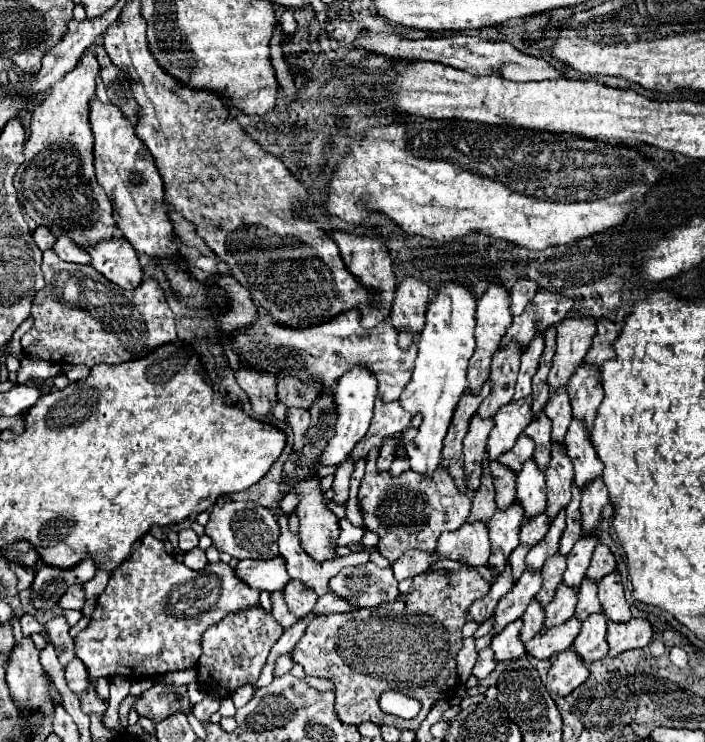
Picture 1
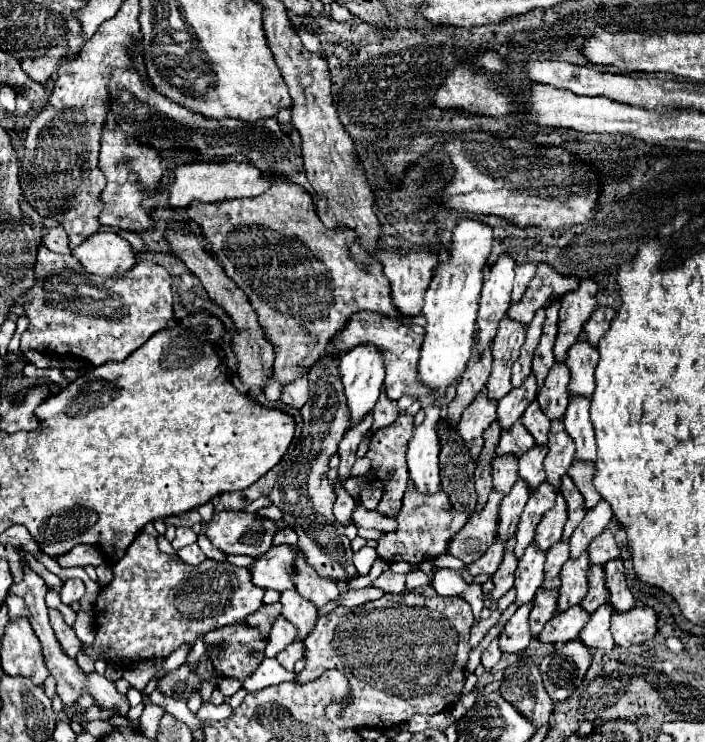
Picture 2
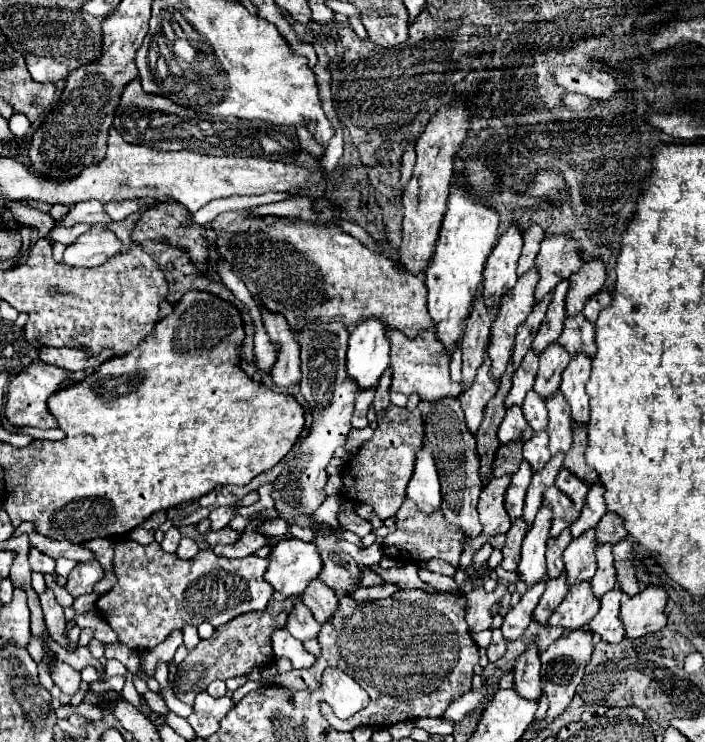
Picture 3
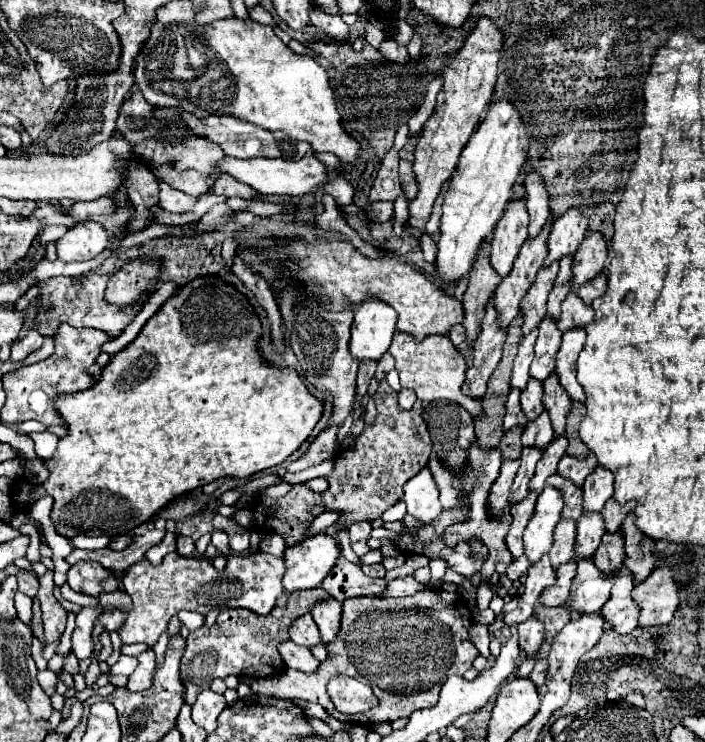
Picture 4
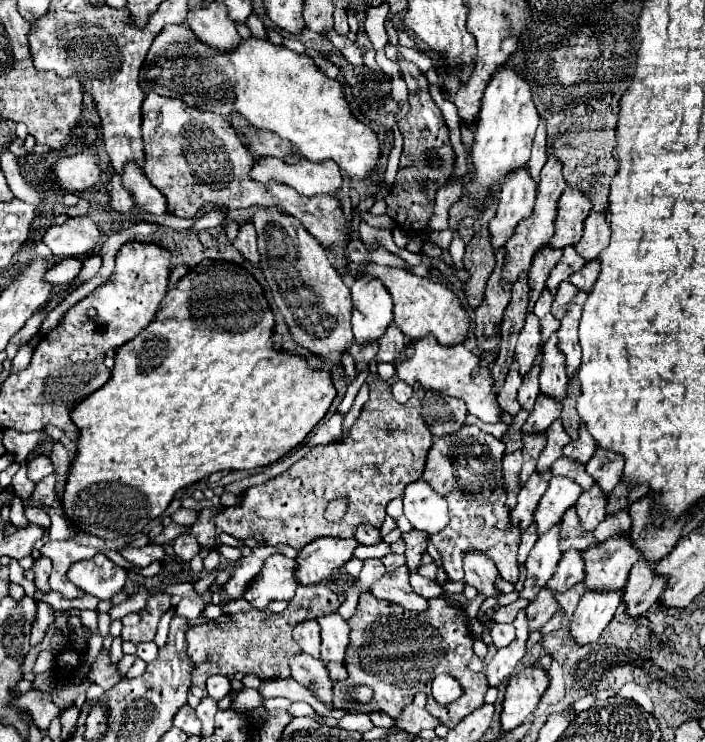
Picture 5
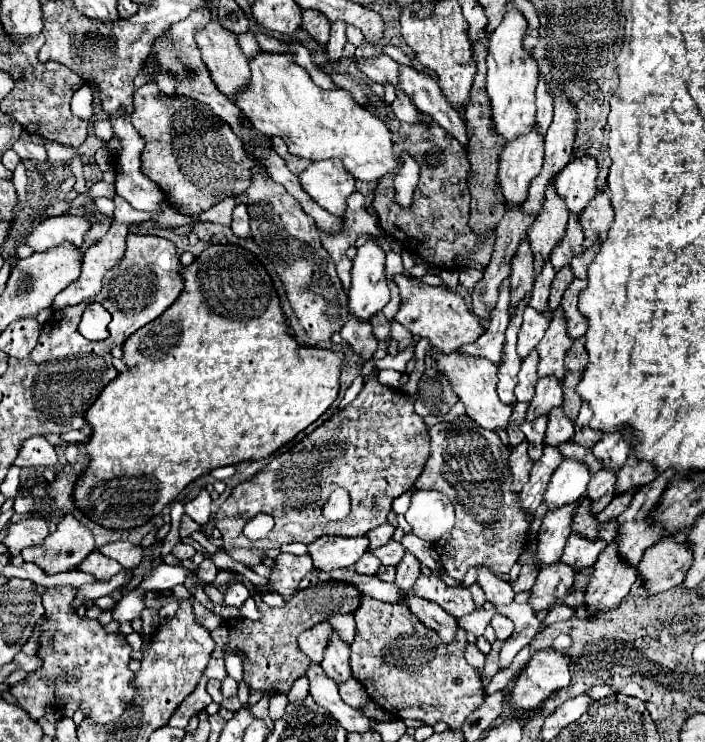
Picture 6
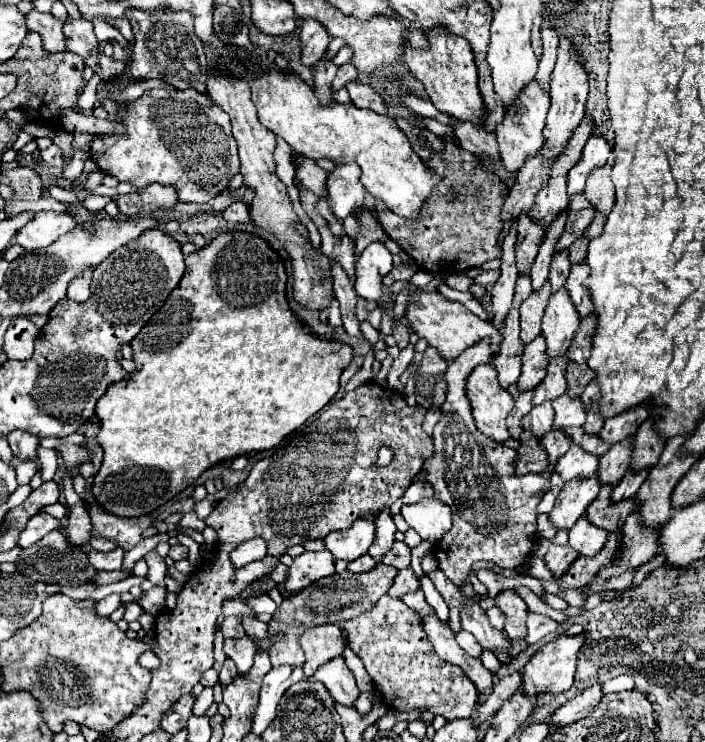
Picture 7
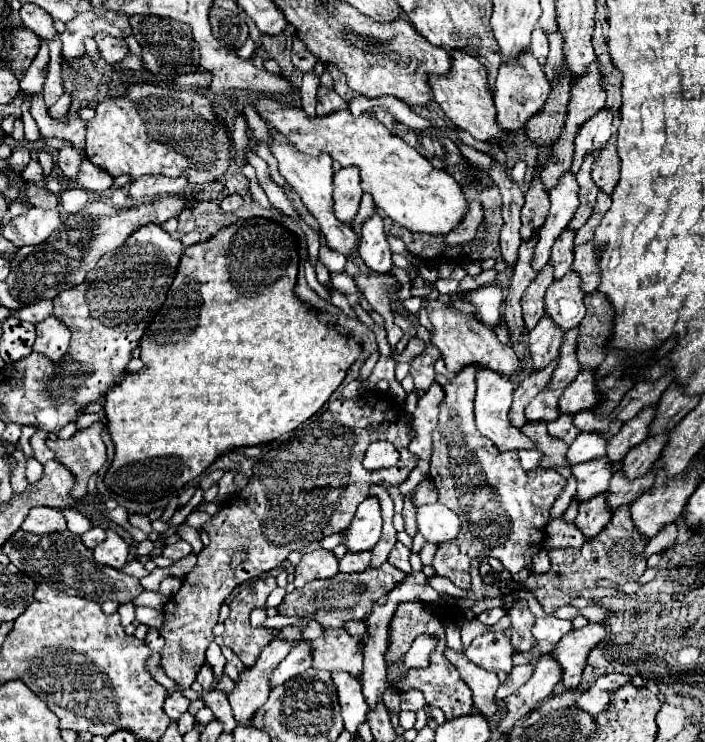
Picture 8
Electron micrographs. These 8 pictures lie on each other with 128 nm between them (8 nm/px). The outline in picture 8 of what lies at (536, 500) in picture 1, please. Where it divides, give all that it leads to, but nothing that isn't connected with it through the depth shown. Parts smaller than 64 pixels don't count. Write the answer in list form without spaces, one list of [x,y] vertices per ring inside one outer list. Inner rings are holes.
[[[578,328],[564,334],[562,346],[560,346],[560,360],[552,374],[548,390],[564,390],[578,376],[580,364],[576,358],[576,336],[578,336]]]

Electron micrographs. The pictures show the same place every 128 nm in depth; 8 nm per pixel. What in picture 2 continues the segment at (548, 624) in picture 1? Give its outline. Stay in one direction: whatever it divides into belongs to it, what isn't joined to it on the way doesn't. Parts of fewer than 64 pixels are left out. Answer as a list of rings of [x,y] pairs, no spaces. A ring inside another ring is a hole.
[[[584,552],[580,558],[576,560],[568,560],[560,572],[560,590],[558,590],[558,610],[556,612],[566,612],[566,608],[576,606],[582,602],[582,598],[588,592],[588,580],[586,580],[586,572],[588,572],[590,564],[588,564],[588,554]]]

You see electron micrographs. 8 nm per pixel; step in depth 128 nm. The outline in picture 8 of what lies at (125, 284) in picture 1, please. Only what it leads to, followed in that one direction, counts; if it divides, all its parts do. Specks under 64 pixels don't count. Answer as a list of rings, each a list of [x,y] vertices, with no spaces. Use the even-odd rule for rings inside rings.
[[[30,208],[20,218],[14,218],[2,228],[2,236],[10,240],[16,248],[36,246],[48,240],[48,236],[62,224],[58,210]]]

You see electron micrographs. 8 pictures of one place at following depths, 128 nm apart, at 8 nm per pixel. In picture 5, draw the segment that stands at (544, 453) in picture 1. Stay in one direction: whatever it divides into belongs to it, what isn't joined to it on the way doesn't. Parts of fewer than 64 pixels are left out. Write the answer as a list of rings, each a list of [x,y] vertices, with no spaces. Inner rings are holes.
[[[532,366],[532,370],[522,378],[522,386],[518,390],[518,402],[520,402],[520,406],[526,412],[532,412],[534,402],[536,402],[536,396],[540,394],[538,376],[540,376],[540,368],[538,366]]]

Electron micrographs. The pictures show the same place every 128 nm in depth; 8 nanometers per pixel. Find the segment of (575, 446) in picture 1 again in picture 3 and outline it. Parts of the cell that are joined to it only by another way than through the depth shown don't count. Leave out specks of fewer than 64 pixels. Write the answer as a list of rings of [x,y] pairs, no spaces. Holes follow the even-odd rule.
[[[584,354],[572,356],[568,368],[562,374],[562,394],[572,408],[574,426],[588,426],[590,406],[586,396],[586,380],[590,378],[590,358]]]

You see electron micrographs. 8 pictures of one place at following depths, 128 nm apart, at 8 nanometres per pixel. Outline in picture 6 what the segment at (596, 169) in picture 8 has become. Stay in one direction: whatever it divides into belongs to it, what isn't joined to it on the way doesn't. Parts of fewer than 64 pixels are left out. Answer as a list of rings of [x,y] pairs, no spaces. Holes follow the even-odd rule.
[[[604,188],[590,200],[590,204],[580,214],[580,224],[584,232],[582,248],[590,248],[592,244],[606,240],[610,224],[612,224],[612,216],[614,212],[610,206],[610,192],[608,188]]]

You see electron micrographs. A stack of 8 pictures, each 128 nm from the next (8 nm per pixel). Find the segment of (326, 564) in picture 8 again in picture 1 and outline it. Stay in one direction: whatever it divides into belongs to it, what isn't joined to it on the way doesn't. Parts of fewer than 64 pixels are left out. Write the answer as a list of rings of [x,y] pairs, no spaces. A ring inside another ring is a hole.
[[[146,534],[136,544],[130,558],[126,558],[112,572],[112,578],[104,594],[96,600],[96,610],[90,616],[88,626],[76,636],[76,656],[84,662],[90,676],[90,688],[82,692],[82,698],[80,698],[82,712],[84,714],[106,712],[106,702],[102,702],[96,694],[98,678],[108,678],[114,674],[150,678],[150,676],[166,674],[172,670],[192,668],[198,662],[200,638],[206,632],[206,628],[220,622],[230,612],[248,610],[250,606],[258,604],[258,596],[260,592],[246,586],[242,580],[238,580],[234,570],[228,564],[216,562],[216,564],[208,564],[202,572],[190,570],[164,550],[164,542]]]

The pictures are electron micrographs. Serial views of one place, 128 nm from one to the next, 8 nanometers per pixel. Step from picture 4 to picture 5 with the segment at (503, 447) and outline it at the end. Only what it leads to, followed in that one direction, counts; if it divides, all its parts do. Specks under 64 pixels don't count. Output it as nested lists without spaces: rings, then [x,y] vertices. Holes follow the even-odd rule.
[[[520,410],[520,414],[514,416],[512,424],[508,426],[506,434],[502,436],[502,442],[506,444],[506,454],[512,454],[512,452],[516,452],[516,450],[522,448],[522,432],[520,430],[522,430],[526,418],[528,418],[528,414],[524,410]]]

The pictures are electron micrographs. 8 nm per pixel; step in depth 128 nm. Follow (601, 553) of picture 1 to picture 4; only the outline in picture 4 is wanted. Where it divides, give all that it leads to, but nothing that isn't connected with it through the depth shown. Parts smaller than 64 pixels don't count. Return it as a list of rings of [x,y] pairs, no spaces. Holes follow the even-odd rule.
[[[610,498],[602,510],[602,516],[604,516],[604,524],[606,524],[606,532],[618,532],[622,528],[622,522],[624,518],[632,512],[634,508],[634,502],[628,502],[624,506],[620,506],[614,498]]]

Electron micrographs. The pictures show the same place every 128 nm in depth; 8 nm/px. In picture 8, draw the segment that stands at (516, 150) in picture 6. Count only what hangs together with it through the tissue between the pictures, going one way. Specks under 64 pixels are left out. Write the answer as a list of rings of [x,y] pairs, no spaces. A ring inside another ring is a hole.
[[[526,52],[524,56],[518,56],[514,62],[502,64],[500,72],[498,72],[496,88],[494,88],[498,126],[506,134],[518,134],[520,130],[524,130],[526,122],[544,108],[550,90],[552,90],[552,86],[544,74],[544,68],[538,64],[538,60],[532,54]]]

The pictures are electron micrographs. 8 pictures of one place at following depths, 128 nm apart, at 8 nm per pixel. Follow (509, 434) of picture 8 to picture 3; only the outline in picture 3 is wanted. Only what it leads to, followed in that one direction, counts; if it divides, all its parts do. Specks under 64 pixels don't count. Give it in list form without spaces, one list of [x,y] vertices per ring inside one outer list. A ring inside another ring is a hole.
[[[388,328],[388,342],[392,344],[390,350],[390,368],[392,368],[392,392],[402,392],[406,396],[418,394],[426,402],[440,400],[444,396],[458,396],[462,392],[458,382],[450,380],[448,364],[450,358],[442,352],[442,344],[438,342],[434,330],[422,330],[416,338],[408,338],[406,334]]]

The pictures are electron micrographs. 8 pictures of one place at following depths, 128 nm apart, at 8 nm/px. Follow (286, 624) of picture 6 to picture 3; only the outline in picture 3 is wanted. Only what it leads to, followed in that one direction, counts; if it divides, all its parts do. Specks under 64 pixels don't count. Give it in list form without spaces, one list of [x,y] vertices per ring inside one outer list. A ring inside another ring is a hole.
[[[288,598],[284,602],[270,600],[266,610],[246,612],[242,616],[236,616],[222,628],[216,628],[212,638],[200,640],[200,644],[192,652],[188,652],[188,656],[178,664],[178,676],[174,678],[174,694],[180,694],[182,690],[182,702],[192,704],[194,696],[198,692],[204,692],[210,682],[228,680],[232,676],[244,676],[252,670],[252,666],[266,666],[272,660],[270,636],[274,630],[284,628],[286,616],[292,608],[292,600],[294,598]]]

